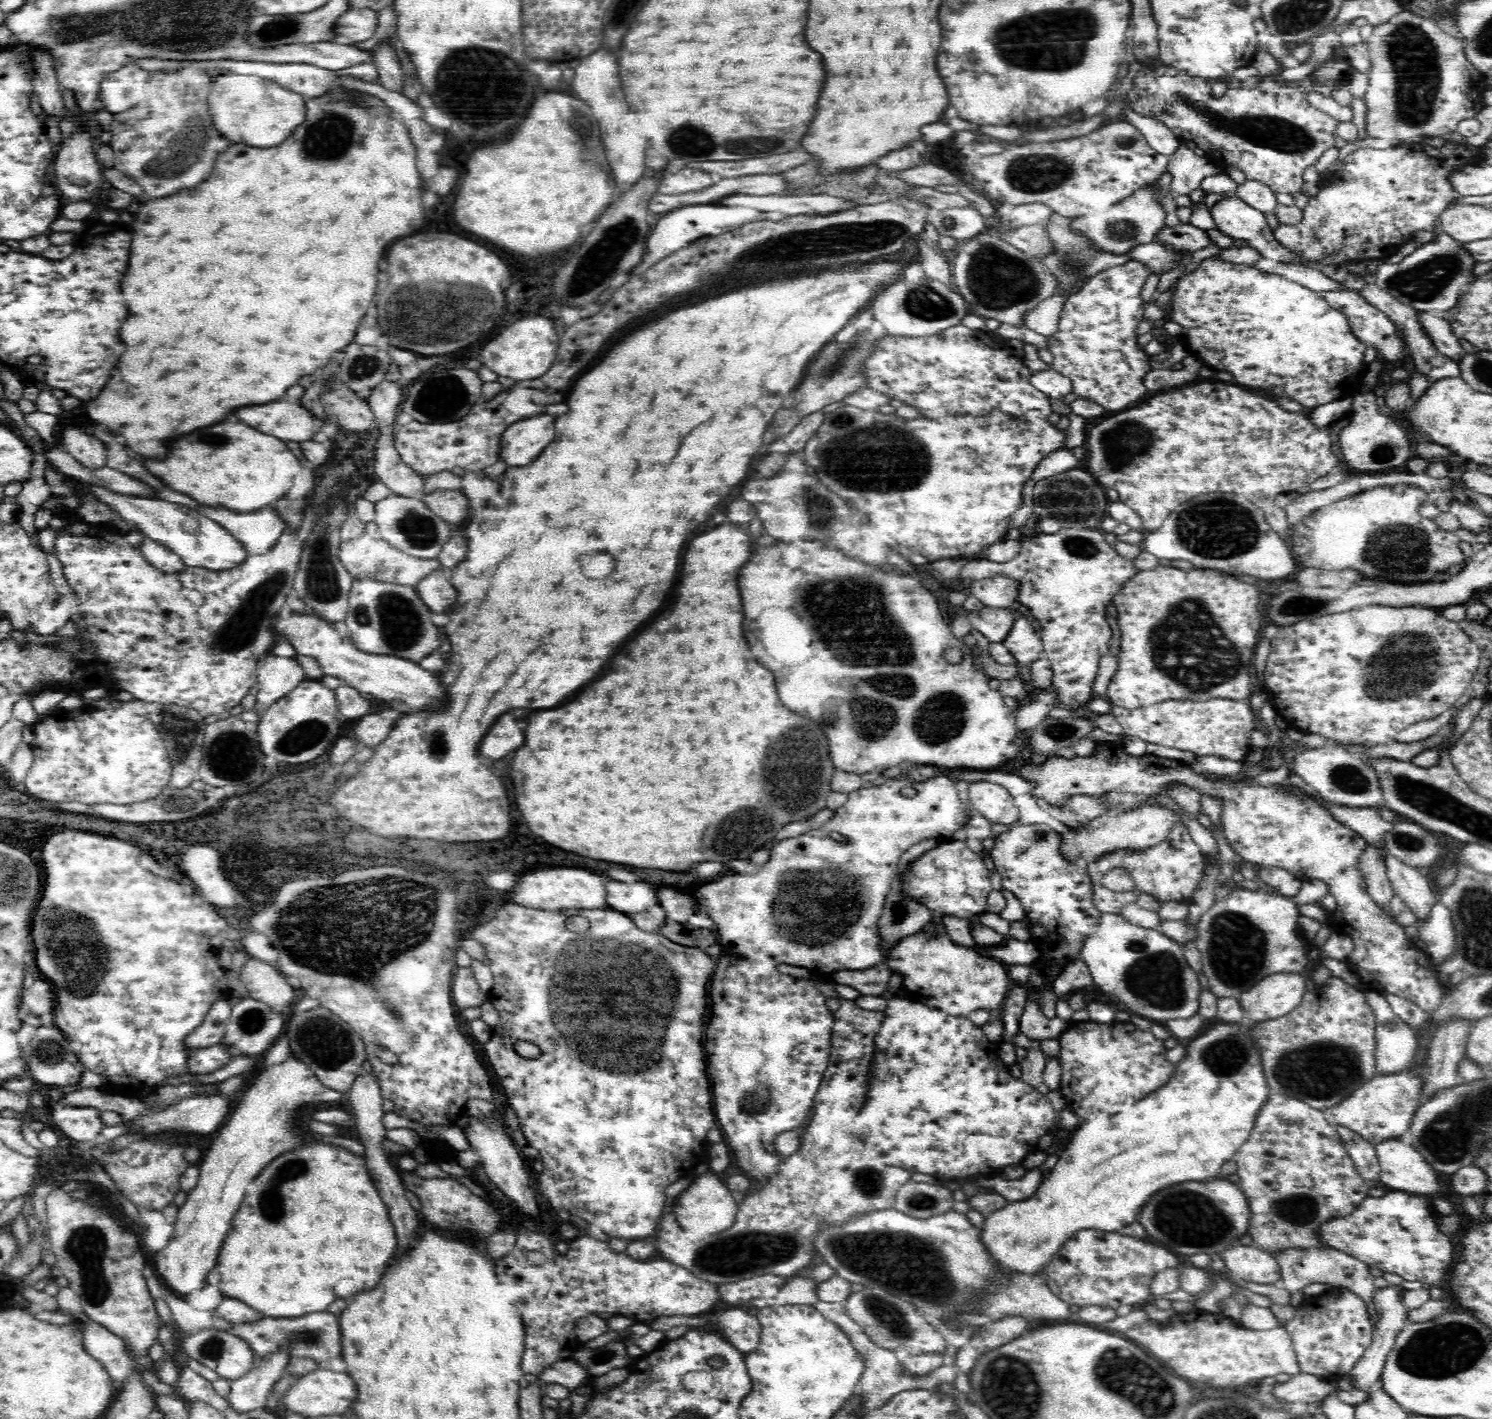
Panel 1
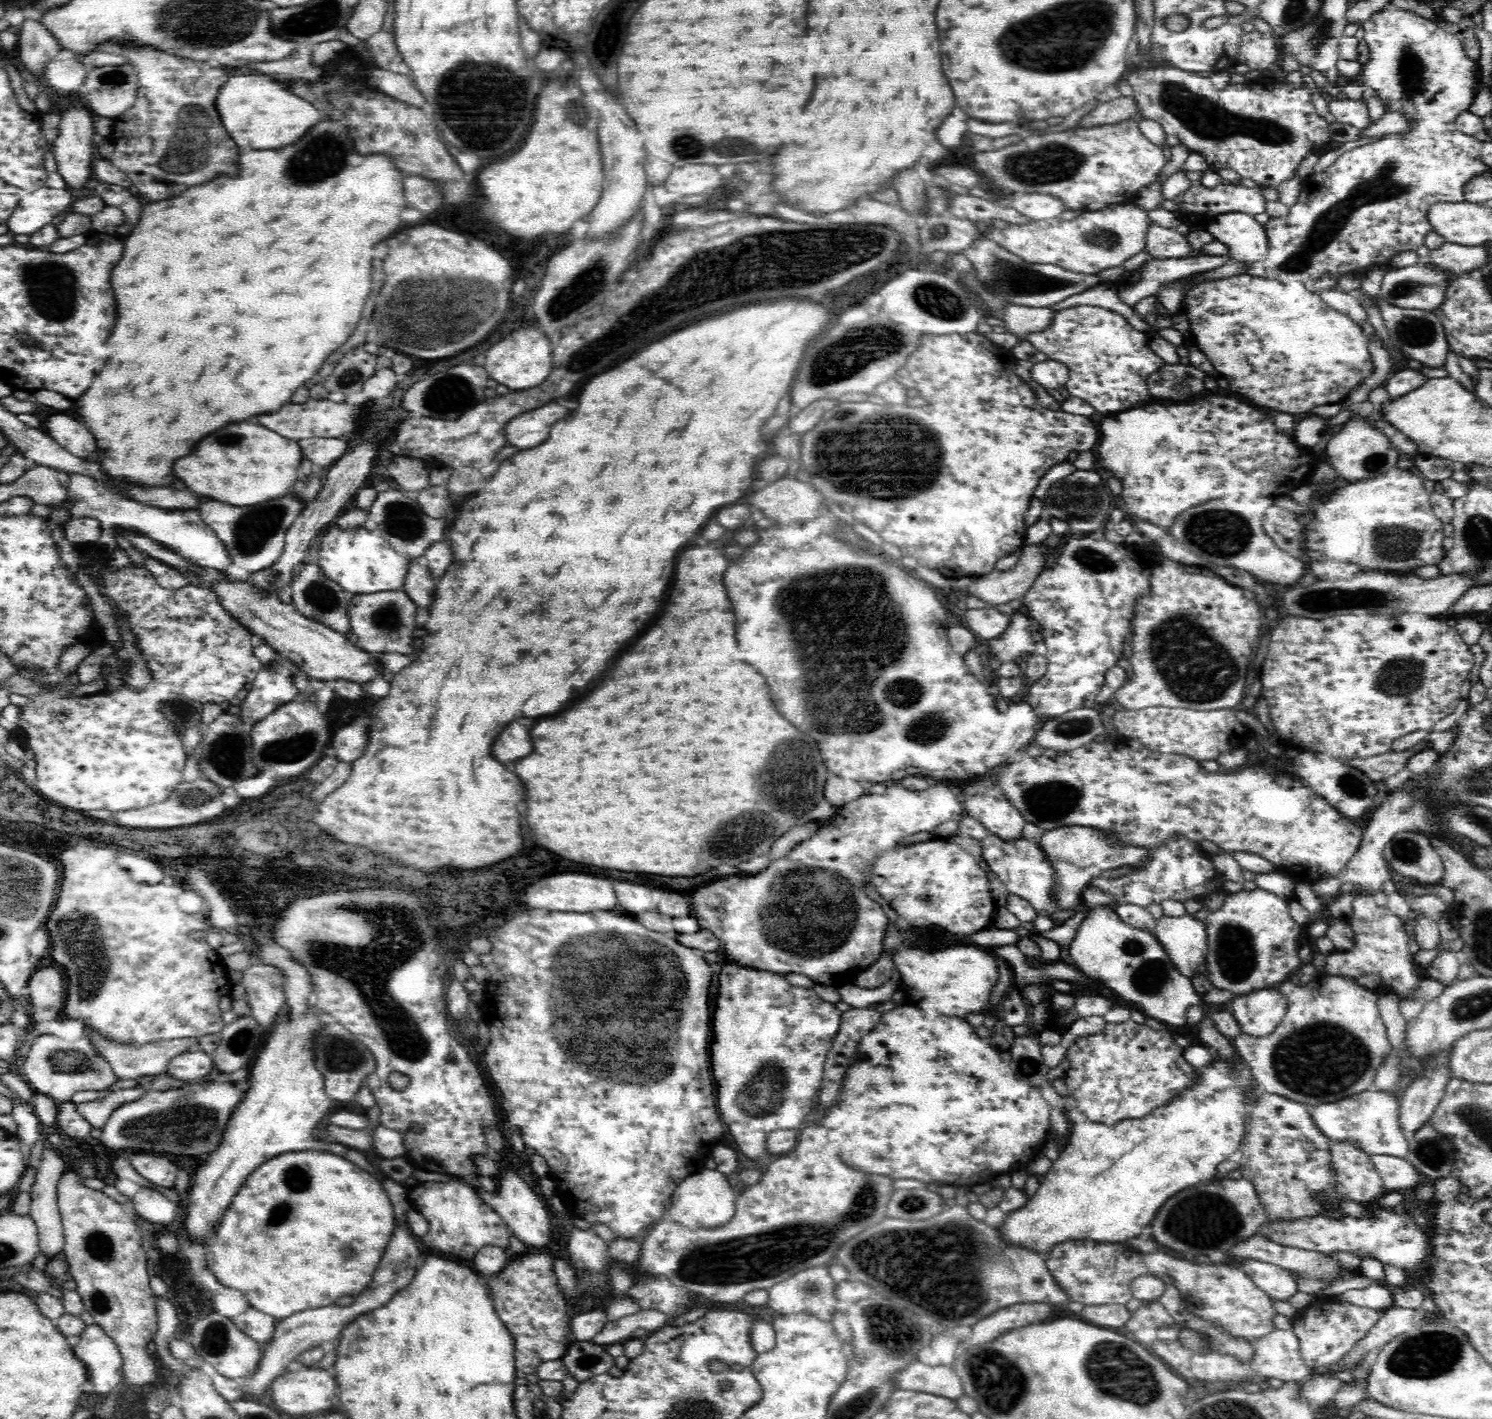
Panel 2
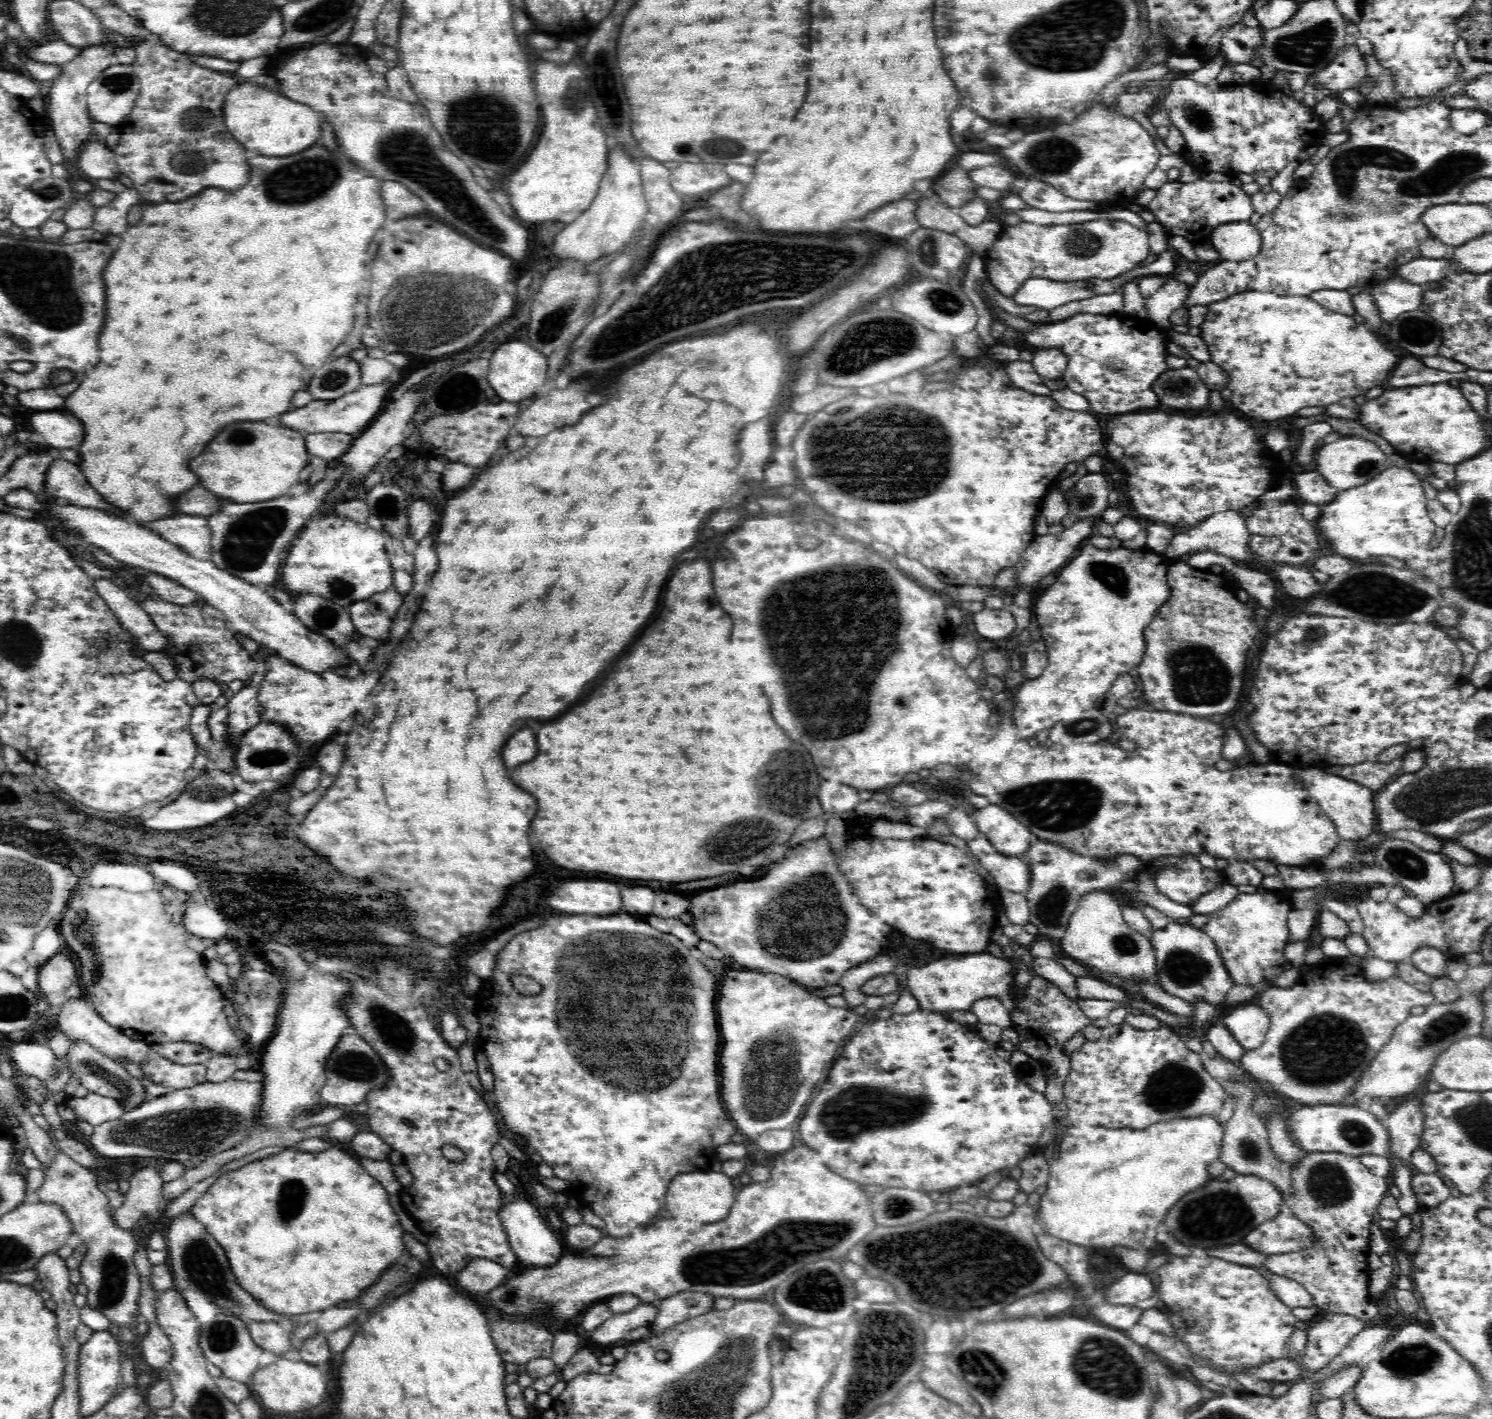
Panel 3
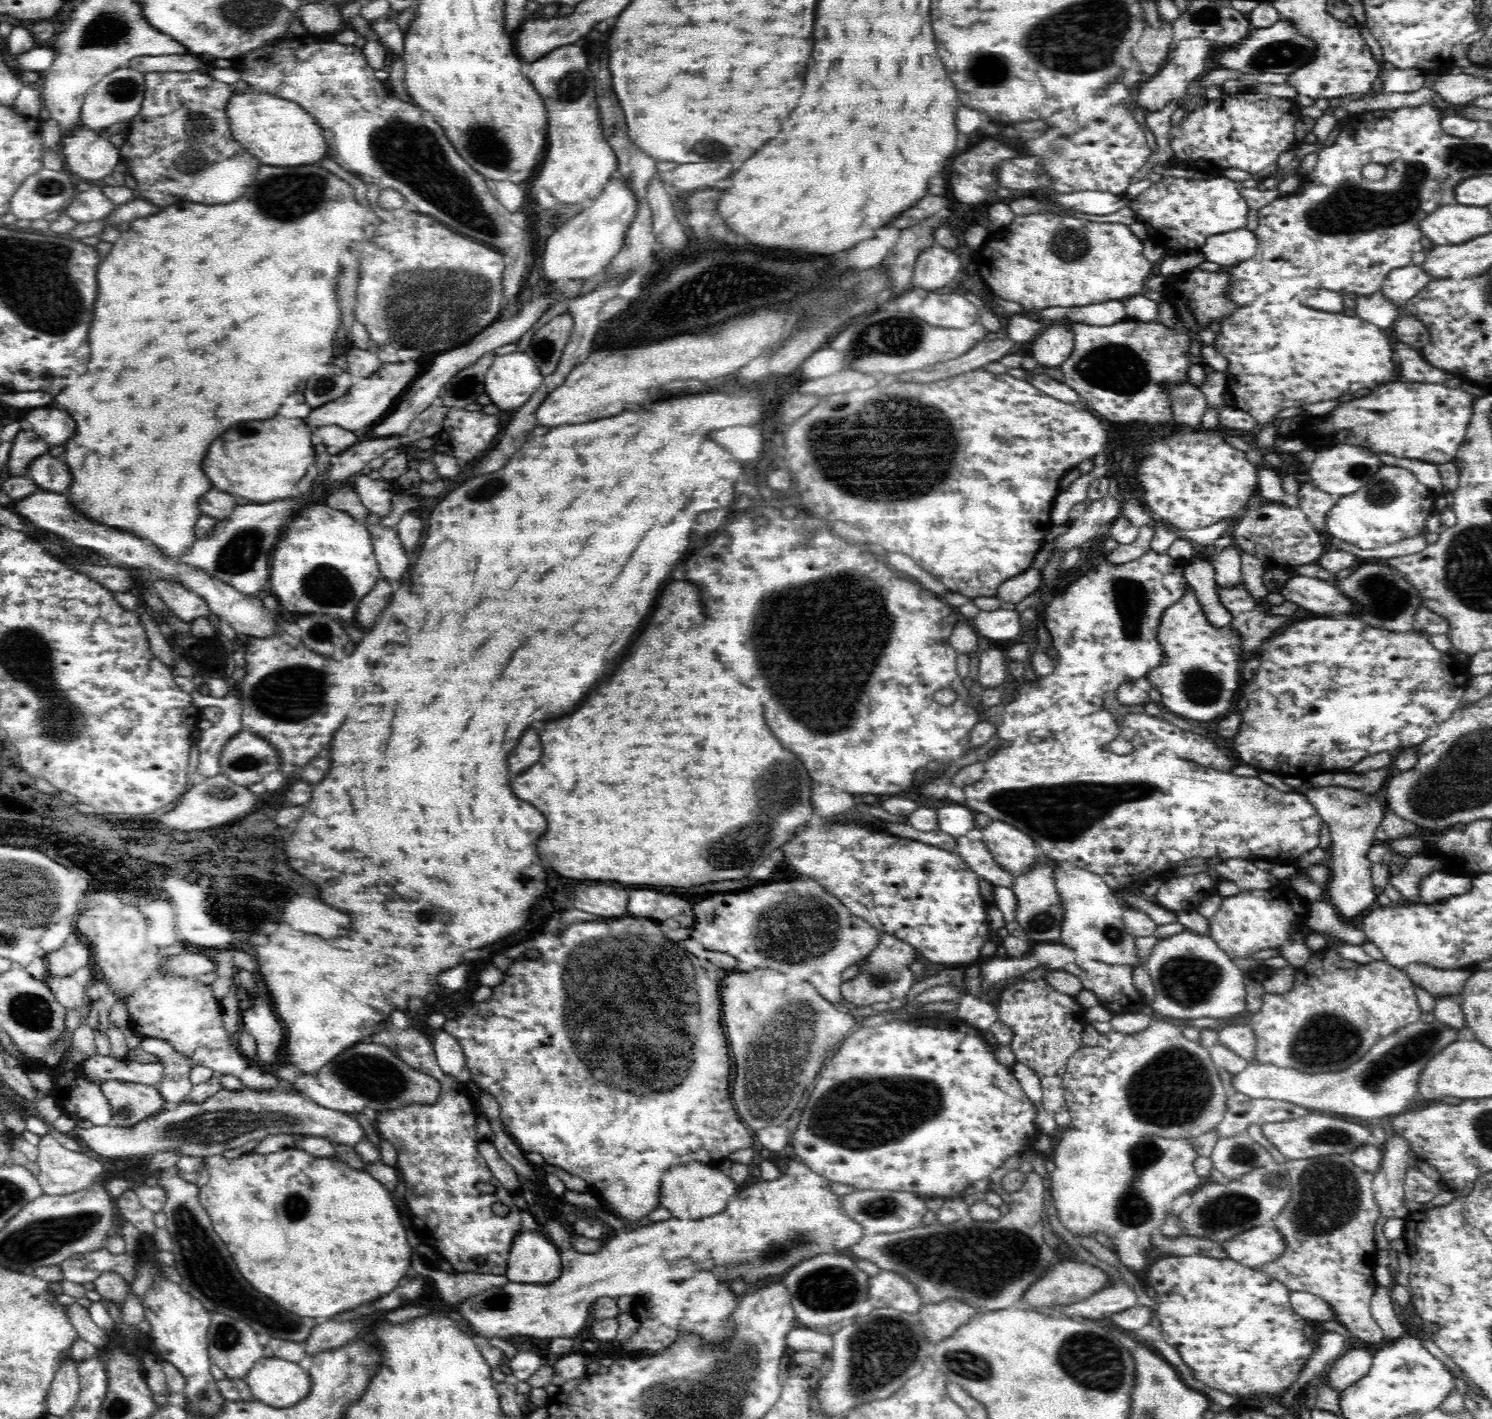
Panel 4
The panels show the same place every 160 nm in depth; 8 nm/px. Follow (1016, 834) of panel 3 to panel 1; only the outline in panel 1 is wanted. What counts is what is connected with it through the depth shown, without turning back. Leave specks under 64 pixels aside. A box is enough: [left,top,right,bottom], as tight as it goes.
[968,781,1019,826]

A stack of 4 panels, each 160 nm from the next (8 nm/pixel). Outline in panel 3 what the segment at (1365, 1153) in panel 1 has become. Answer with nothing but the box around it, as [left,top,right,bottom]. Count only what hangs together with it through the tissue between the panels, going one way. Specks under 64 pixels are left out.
[1259,1152,1390,1324]

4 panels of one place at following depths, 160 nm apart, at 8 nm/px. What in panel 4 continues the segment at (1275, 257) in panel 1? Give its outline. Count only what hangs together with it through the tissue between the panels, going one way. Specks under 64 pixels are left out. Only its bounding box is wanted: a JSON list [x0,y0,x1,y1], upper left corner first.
[1200,229,1258,266]

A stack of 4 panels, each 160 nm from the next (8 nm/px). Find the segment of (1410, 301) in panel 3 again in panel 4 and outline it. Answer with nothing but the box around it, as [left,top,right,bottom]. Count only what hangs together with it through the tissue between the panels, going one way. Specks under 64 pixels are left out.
[1356,290,1400,328]

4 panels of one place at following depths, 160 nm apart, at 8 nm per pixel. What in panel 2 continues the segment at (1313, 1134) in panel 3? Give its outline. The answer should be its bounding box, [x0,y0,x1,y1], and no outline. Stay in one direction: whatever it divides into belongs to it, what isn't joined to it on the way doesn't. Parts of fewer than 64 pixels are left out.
[1309,1090,1409,1158]

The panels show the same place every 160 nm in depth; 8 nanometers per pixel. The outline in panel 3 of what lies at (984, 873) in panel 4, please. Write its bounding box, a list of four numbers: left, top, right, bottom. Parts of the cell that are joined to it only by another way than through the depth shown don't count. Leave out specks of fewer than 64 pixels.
[965,835,1031,895]

